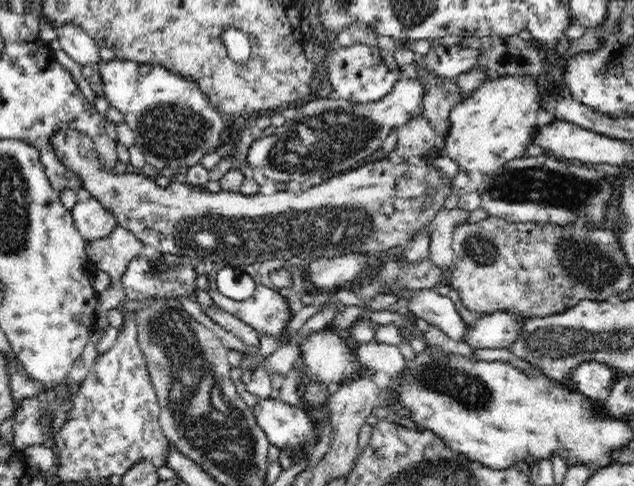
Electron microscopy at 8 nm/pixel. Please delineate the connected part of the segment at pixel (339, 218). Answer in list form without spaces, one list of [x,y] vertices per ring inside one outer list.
[[[72,130],[58,131],[52,136],[52,143],[56,145],[57,156],[65,163],[65,166],[68,167],[71,172],[76,172],[81,177],[81,181],[84,182],[85,189],[90,192],[90,195],[92,195],[92,199],[98,200],[109,212],[112,212],[112,214],[117,217],[119,226],[129,230],[133,236],[136,236],[136,238],[143,243],[143,245],[151,245],[152,247],[155,247],[159,254],[176,256],[176,258],[190,259],[192,261],[211,260],[216,264],[220,264],[220,266],[224,265],[226,267],[234,267],[237,269],[242,268],[244,265],[254,264],[255,261],[261,264],[268,261],[270,258],[286,260],[294,256],[305,257],[309,260],[321,260],[324,257],[345,256],[348,253],[379,255],[391,248],[404,246],[408,243],[418,234],[426,222],[432,223],[435,220],[437,214],[444,209],[443,205],[444,202],[446,202],[446,198],[451,195],[450,182],[448,182],[440,172],[434,170],[434,167],[431,165],[432,160],[422,158],[421,156],[408,158],[408,160],[397,165],[393,165],[387,158],[366,164],[363,163],[350,171],[325,178],[321,184],[310,188],[310,190],[304,192],[302,195],[294,196],[286,190],[282,192],[277,191],[270,195],[259,193],[246,196],[238,192],[220,191],[216,192],[216,194],[208,191],[203,192],[200,190],[200,187],[195,187],[188,183],[180,184],[174,179],[170,186],[163,189],[156,185],[154,176],[146,177],[144,174],[137,171],[132,173],[125,172],[122,175],[113,174],[113,170],[106,171],[101,167],[99,158],[95,153],[93,140],[89,136],[84,135],[83,132]]]

